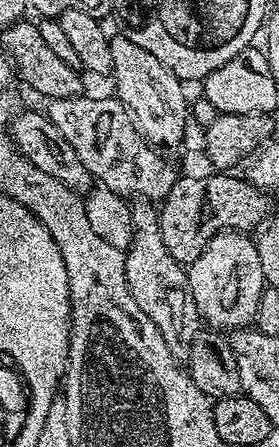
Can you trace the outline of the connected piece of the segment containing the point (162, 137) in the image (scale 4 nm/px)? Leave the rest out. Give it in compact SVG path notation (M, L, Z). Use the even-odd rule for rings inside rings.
M117 34L109 41L111 46L111 62L113 71L111 80L117 83L116 99L125 105L125 109L133 115L133 122L138 132L158 149L182 147L185 123L191 119L191 104L185 100L186 85L155 54L143 50L143 46L135 46L131 38Z

